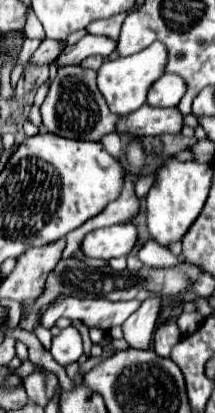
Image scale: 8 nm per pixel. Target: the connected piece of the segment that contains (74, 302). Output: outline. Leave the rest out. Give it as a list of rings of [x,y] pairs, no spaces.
[[[64,297],[58,299],[42,317],[42,325],[46,329],[56,327],[56,321],[60,317],[66,317],[70,321],[80,321],[88,329],[98,327],[102,331],[110,331],[110,327],[122,325],[136,309],[140,307],[140,301],[106,301],[104,298],[76,299],[76,297]]]

